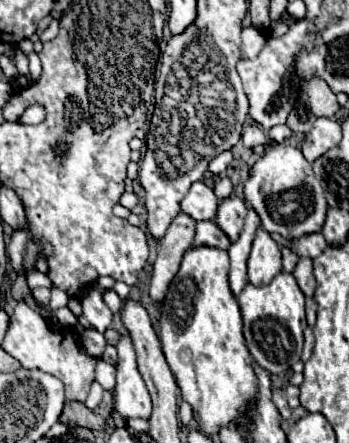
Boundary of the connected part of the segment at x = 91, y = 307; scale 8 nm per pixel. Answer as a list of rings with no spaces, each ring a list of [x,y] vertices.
[[[92,289],[86,297],[82,297],[82,315],[78,317],[78,321],[84,329],[92,327],[98,331],[106,331],[112,319],[113,313],[102,301],[102,295],[98,289]]]

